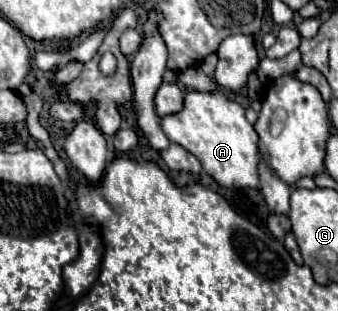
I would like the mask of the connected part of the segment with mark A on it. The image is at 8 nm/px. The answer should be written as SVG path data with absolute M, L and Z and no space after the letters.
M187 90L183 96L183 108L175 114L161 116L161 128L171 142L177 142L189 150L201 162L203 170L221 186L259 188L257 132L247 122L243 106L229 100L221 90Z

